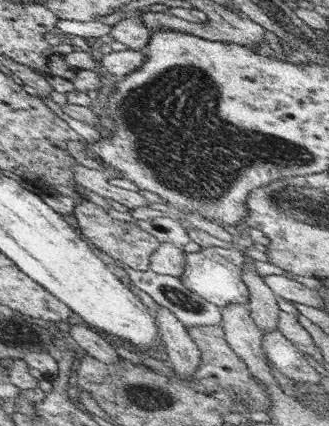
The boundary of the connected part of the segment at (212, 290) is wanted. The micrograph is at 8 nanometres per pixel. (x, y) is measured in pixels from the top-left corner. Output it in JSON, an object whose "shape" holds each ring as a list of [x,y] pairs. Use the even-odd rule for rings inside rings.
{"shape":[[[214,246],[198,251],[198,253],[185,253],[185,269],[179,279],[190,291],[194,291],[220,309],[232,303],[248,305],[250,290],[243,279],[245,261],[244,255],[240,255],[240,261],[238,261],[238,253]]]}

